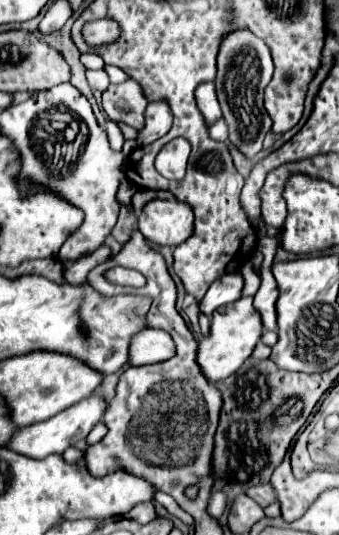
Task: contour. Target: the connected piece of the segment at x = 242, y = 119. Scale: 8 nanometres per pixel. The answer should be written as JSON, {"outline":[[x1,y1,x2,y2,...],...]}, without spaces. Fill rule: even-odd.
{"outline":[[238,30,224,38,218,52,218,74,216,74,216,94,222,106,224,120,228,124,230,142,246,156,252,158,262,150,264,136,272,128,272,120,264,110,262,96,264,88,272,80,274,64,268,46,248,30]]}

